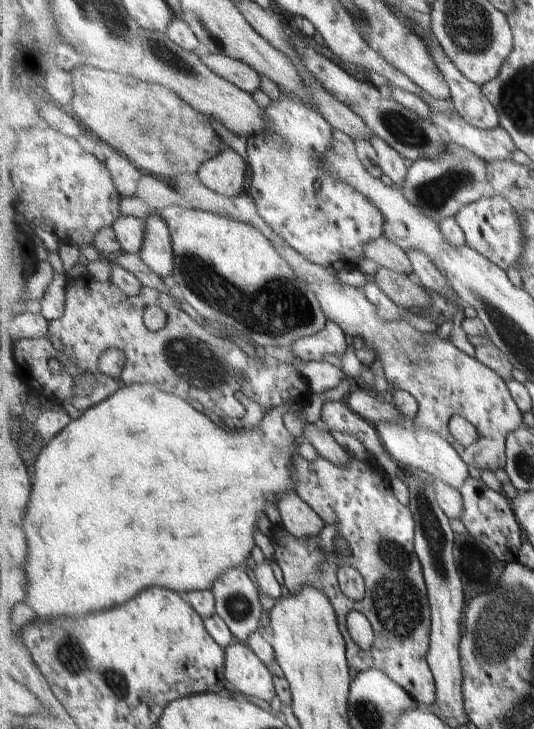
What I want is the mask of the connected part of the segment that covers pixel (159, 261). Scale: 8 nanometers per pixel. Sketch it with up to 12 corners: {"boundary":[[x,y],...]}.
{"boundary":[[160,211],[145,220],[141,258],[158,275],[171,275],[176,256]]}

